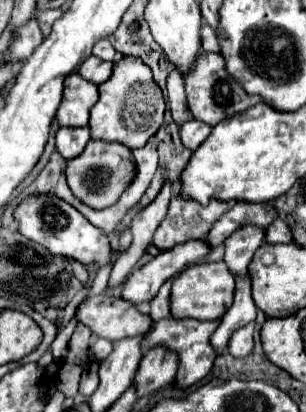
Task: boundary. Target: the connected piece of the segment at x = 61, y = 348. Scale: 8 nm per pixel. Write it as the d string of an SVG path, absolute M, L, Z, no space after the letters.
M73 316L69 323L64 326L62 331L57 334L51 345L52 355L55 361L63 360L67 355L67 344L77 323L77 319Z

